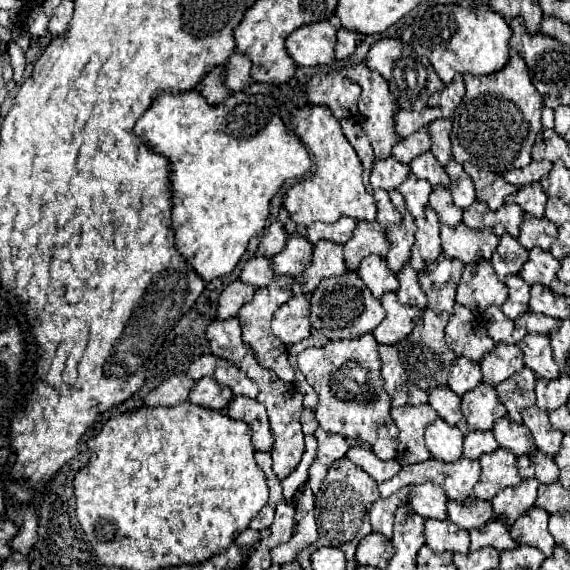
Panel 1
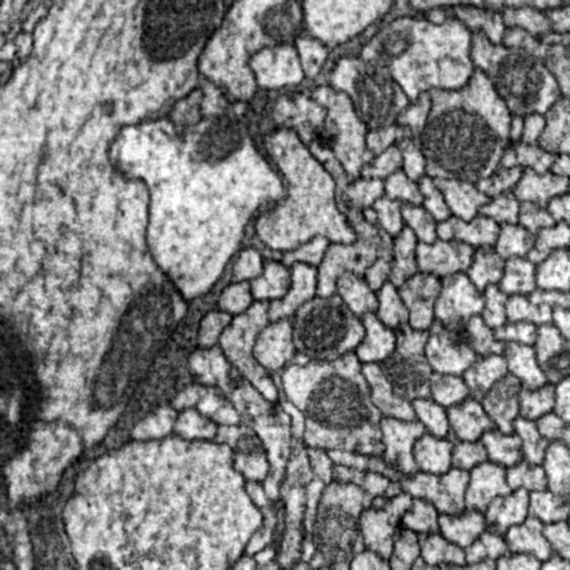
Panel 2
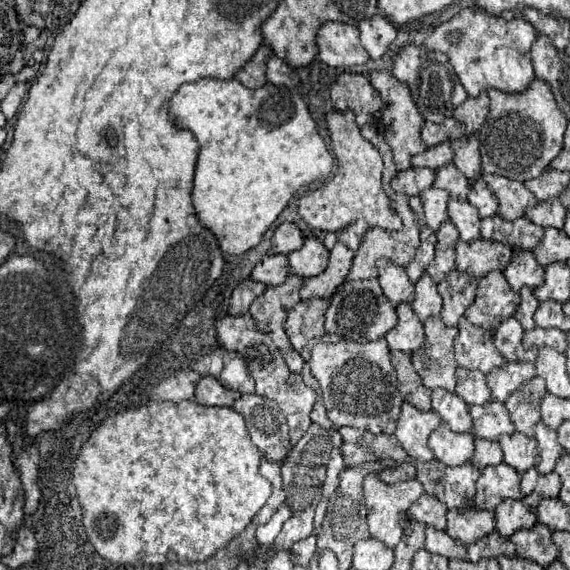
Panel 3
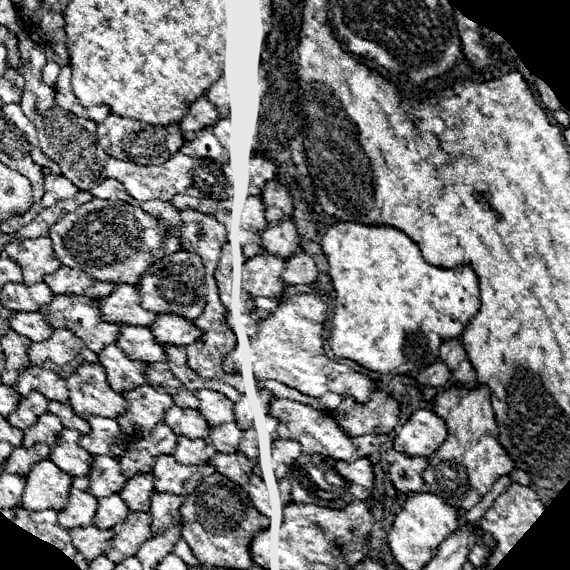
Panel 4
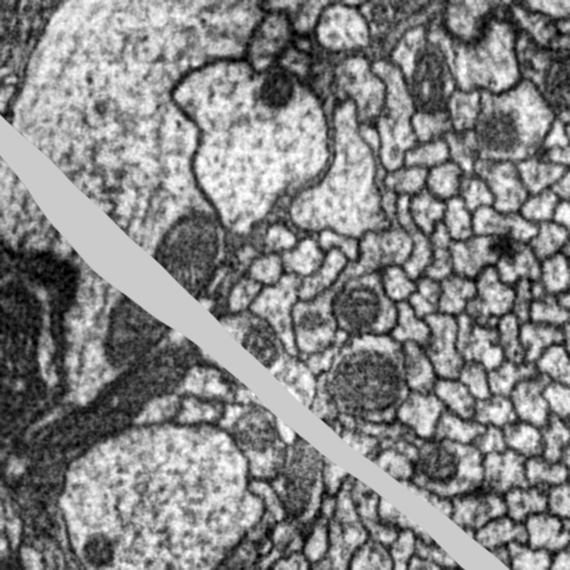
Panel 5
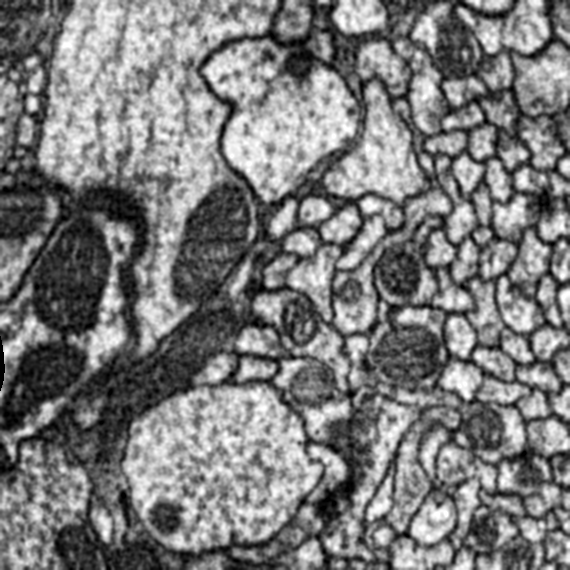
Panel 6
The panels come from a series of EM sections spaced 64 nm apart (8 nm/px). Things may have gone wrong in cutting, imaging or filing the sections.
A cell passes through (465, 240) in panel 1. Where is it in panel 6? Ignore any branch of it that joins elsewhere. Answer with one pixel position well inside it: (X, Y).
(510, 219)

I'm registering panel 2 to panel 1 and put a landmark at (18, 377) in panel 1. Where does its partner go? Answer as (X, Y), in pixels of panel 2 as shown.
(3, 418)

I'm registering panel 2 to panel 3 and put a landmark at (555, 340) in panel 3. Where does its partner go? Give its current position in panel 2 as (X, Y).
(526, 336)

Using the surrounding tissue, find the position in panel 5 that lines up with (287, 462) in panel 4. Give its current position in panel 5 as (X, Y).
(429, 114)

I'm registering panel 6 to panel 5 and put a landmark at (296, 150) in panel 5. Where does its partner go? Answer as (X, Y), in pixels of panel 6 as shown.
(324, 123)

